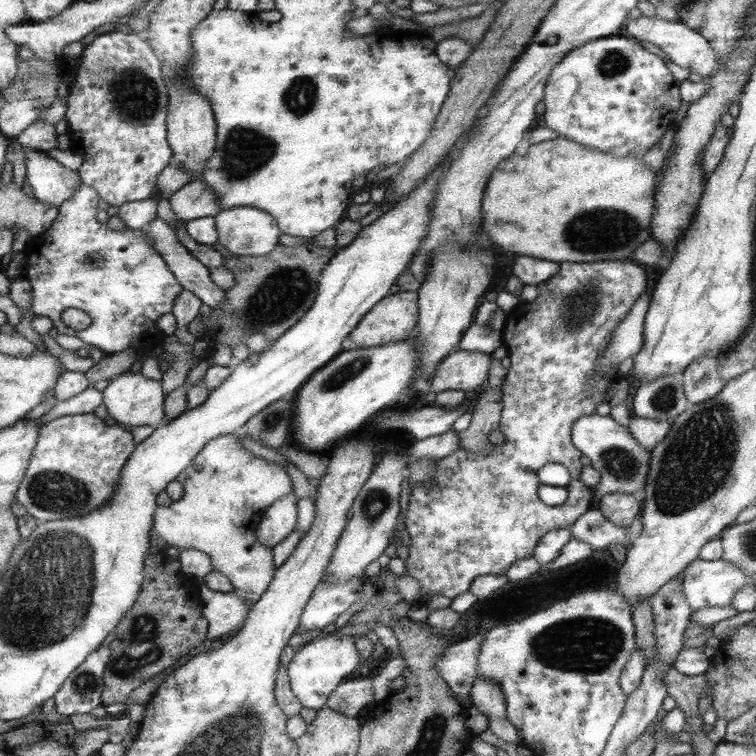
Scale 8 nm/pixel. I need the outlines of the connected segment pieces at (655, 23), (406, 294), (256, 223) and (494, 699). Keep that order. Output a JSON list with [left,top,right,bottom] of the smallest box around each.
[[624,16,718,79],[349,291,418,348],[214,207,280,257],[470,678,519,746]]

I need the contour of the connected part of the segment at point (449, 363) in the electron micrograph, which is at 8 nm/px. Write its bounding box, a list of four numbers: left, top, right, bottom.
[429,351,491,394]

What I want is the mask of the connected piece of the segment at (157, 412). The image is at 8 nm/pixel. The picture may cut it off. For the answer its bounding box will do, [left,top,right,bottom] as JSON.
[102,370,164,430]

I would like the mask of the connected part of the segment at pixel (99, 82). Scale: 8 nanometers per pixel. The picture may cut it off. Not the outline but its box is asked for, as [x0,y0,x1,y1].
[65,31,173,207]

